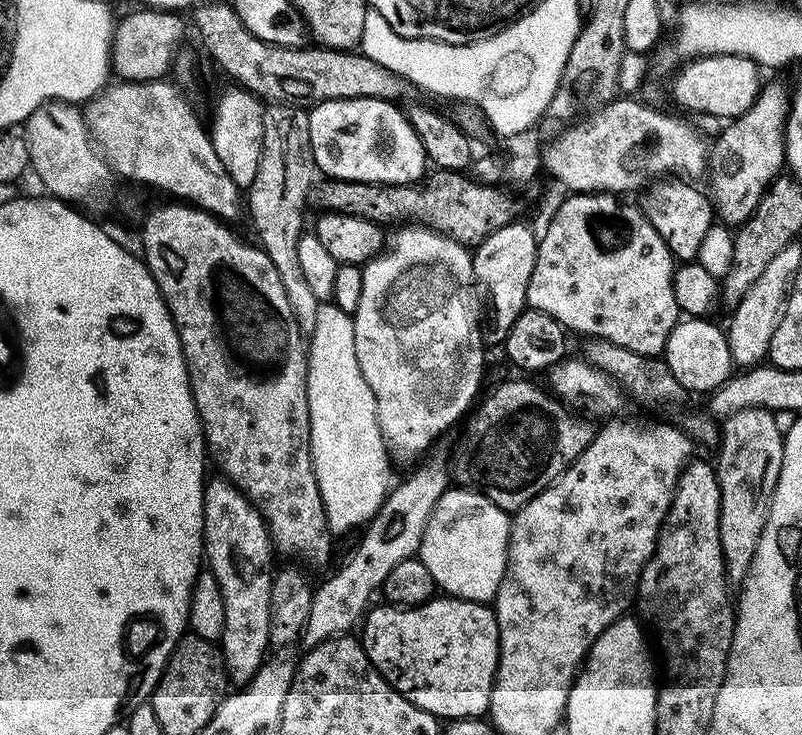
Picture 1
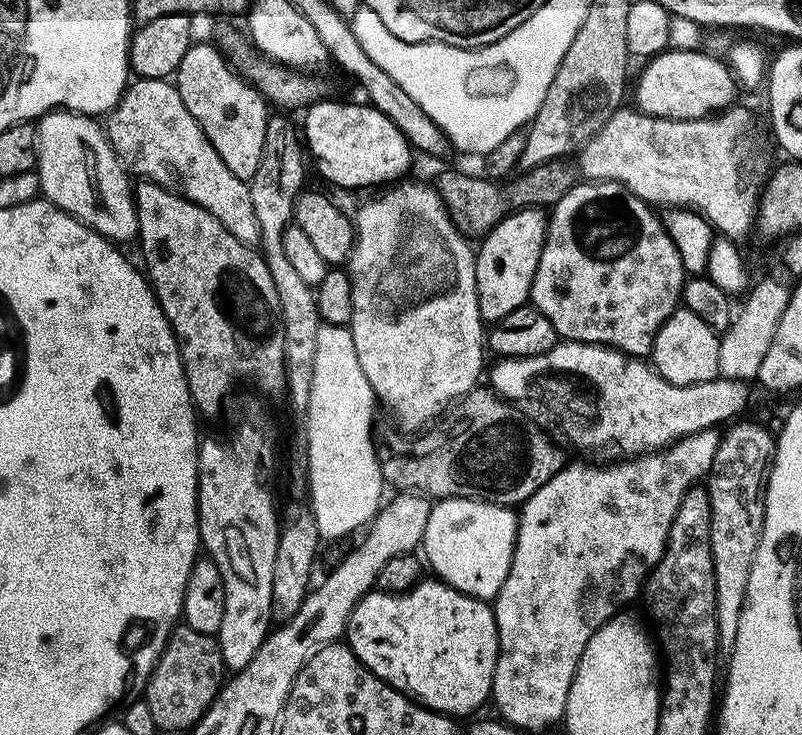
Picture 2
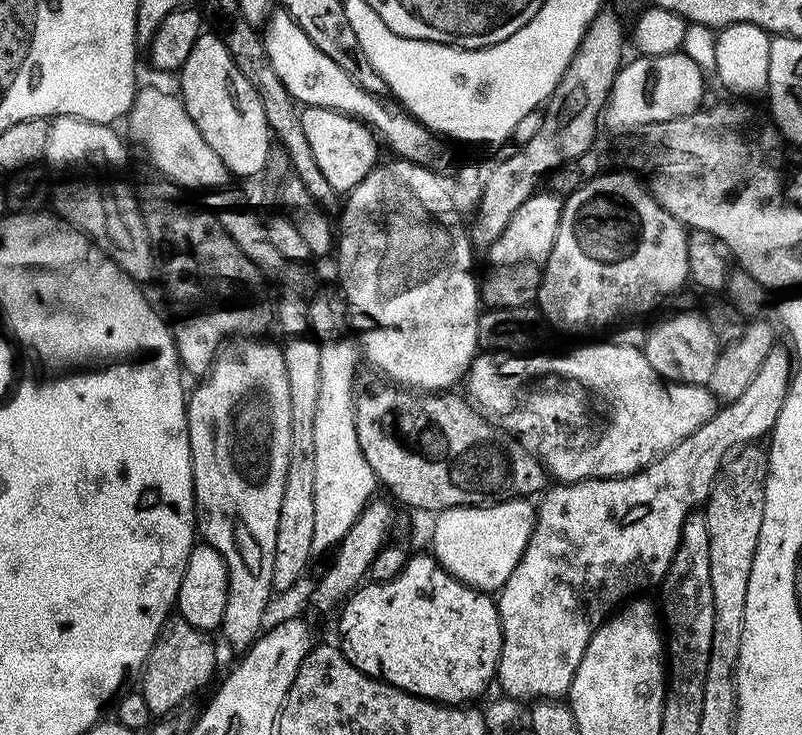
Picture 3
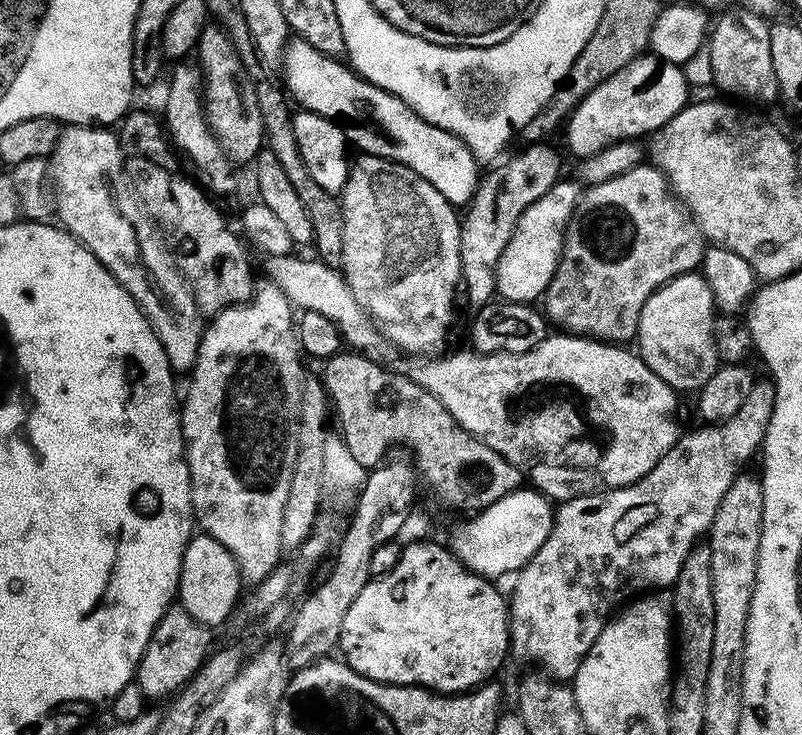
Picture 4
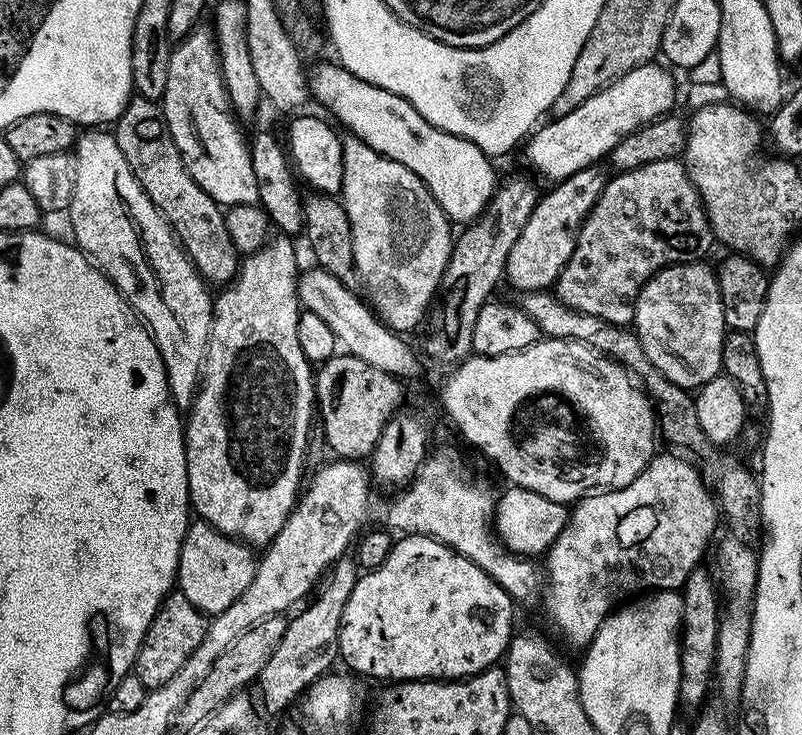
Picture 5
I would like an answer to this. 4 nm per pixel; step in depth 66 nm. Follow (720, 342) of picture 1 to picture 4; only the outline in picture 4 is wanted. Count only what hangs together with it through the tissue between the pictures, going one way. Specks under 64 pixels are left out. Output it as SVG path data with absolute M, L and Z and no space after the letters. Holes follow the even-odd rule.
M693 270L676 276L673 280L667 280L657 292L646 298L646 306L642 306L635 338L635 343L640 344L638 355L644 359L646 366L650 366L650 370L654 370L654 374L658 374L658 378L662 378L662 382L675 388L677 393L695 393L716 373L718 367L714 338L714 322L717 315L716 300L712 297L710 286L699 271Z

